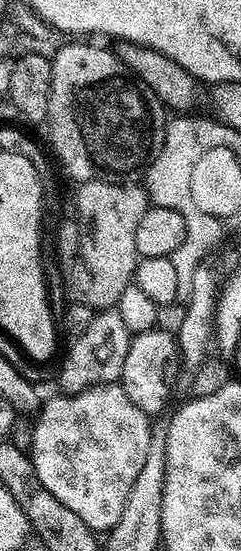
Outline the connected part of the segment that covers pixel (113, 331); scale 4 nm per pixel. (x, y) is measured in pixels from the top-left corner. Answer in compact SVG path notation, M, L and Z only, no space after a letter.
M118 309L96 312L93 320L89 320L89 328L85 328L85 332L70 343L71 347L63 358L63 367L59 370L58 389L65 394L80 394L91 386L118 383L123 377L125 356L129 353L132 337Z

